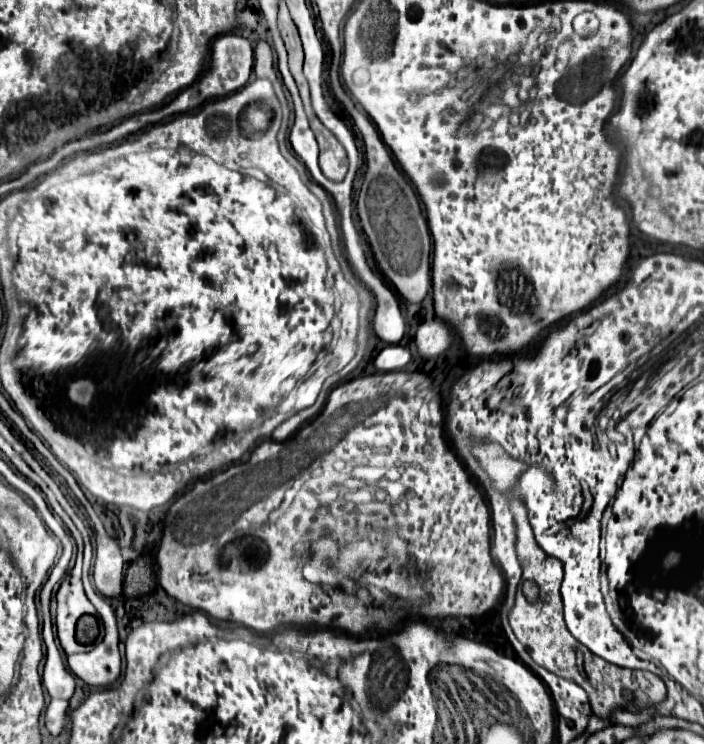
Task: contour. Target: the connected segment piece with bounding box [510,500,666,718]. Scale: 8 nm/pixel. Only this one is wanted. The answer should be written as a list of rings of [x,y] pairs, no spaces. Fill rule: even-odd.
[[[512,500],[510,510],[516,520],[516,552],[520,566],[524,570],[522,578],[524,580],[534,580],[540,588],[540,600],[530,604],[522,592],[516,594],[516,604],[510,612],[510,626],[516,634],[516,638],[526,646],[528,654],[532,660],[546,668],[548,672],[562,676],[566,680],[574,680],[578,686],[582,686],[590,698],[592,712],[598,718],[610,718],[610,714],[616,708],[628,710],[628,712],[642,712],[646,706],[658,704],[666,698],[666,686],[664,682],[652,674],[652,672],[642,672],[642,670],[628,670],[628,668],[618,668],[614,664],[604,662],[602,658],[596,658],[588,648],[580,646],[576,638],[568,632],[562,616],[562,598],[560,598],[560,582],[562,582],[562,566],[554,558],[548,558],[540,546],[536,546],[532,528],[528,526],[528,518],[524,514],[524,504]]]

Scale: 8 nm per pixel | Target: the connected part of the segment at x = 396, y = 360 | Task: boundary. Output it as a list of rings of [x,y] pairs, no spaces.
[[[390,344],[376,356],[374,366],[380,372],[396,372],[396,370],[402,370],[408,362],[410,362],[408,348],[400,344]]]

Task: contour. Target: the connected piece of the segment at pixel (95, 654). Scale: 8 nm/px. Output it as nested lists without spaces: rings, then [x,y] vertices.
[[[84,582],[84,590],[104,624],[104,640],[98,646],[94,646],[92,652],[68,656],[68,666],[80,680],[84,680],[90,686],[110,686],[118,680],[122,672],[116,616],[108,600],[100,596],[90,582]]]

